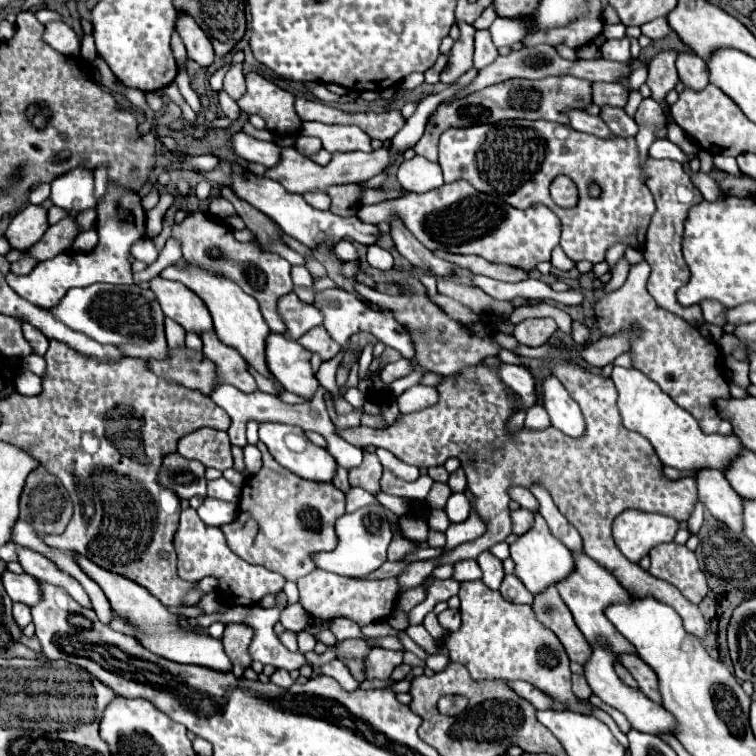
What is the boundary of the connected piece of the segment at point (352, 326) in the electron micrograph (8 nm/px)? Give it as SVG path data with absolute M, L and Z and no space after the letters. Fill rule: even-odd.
M326 289L326 291L318 291L316 293L316 307L324 313L324 329L328 331L328 335L338 343L344 345L350 335L358 333L358 331L368 331L372 333L378 341L382 341L388 347L394 347L396 351L402 353L402 357L412 359L412 337L410 333L406 333L404 329L400 329L398 321L392 317L392 313L382 311L382 309L370 309L362 299L358 299L354 293L346 293L344 289Z

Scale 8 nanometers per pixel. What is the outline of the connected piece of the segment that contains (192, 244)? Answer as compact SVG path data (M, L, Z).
M196 211L180 225L174 223L170 237L180 243L182 255L188 263L196 263L204 269L214 269L216 273L232 277L232 281L236 281L244 289L244 293L252 295L258 301L260 311L266 323L270 325L270 331L286 333L286 323L278 313L278 299L292 291L292 279L290 279L292 265L286 259L274 253L262 253L254 243L238 243L232 237L232 231L220 219L214 219L202 211Z

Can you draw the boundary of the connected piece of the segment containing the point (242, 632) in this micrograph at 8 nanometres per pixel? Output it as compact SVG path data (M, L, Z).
M230 623L224 631L224 649L228 657L232 659L232 673L240 679L244 677L244 671L250 667L250 647L252 641L252 629L244 623Z

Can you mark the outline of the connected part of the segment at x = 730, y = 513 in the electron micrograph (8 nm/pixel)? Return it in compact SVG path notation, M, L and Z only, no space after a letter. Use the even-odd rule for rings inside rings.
M700 469L696 473L696 489L698 499L706 505L706 509L724 525L728 525L734 533L742 533L742 497L730 487L722 471L718 469Z

